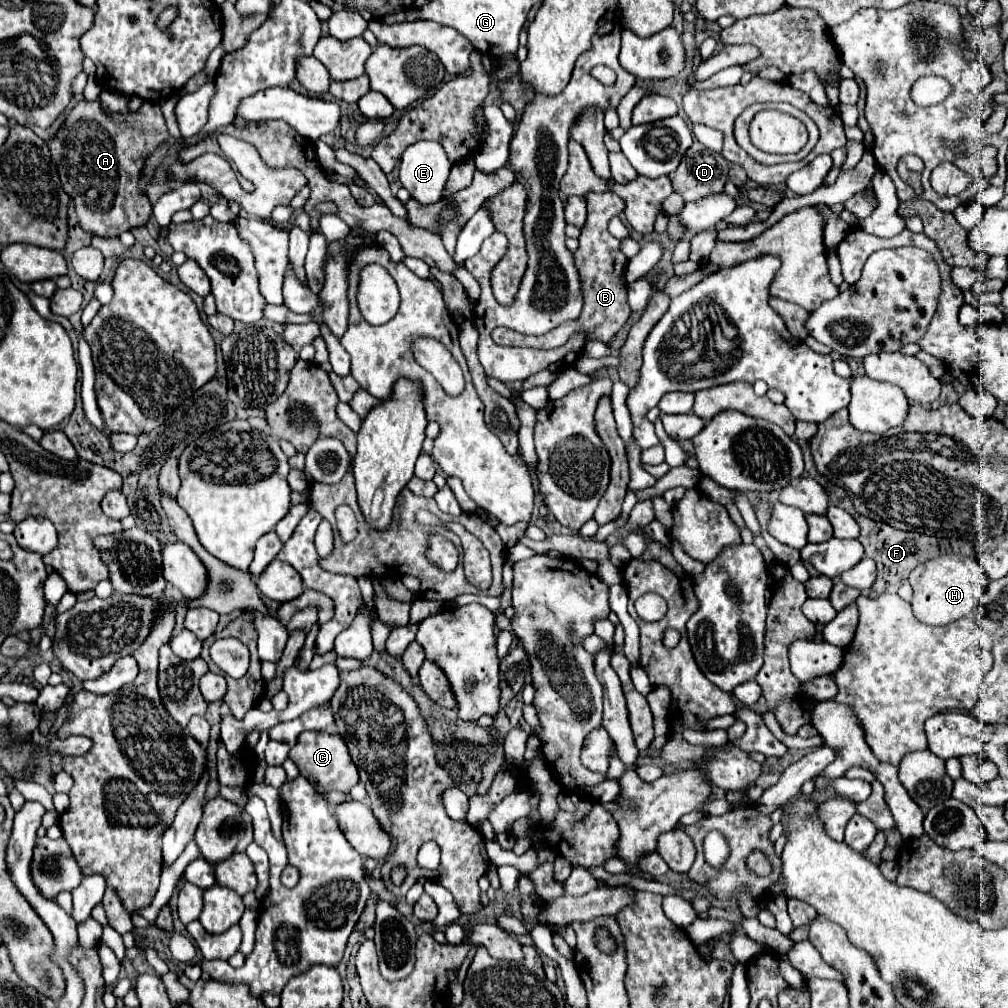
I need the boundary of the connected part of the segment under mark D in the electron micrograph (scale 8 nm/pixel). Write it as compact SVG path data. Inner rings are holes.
M694 142L686 158L682 158L680 166L668 178L684 202L696 202L712 194L722 194L728 180L728 162L722 154Z

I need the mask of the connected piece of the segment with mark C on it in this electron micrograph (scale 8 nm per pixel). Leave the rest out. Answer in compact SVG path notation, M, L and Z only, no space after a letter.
M302 732L296 746L290 750L290 758L294 764L300 768L300 774L310 780L314 786L322 788L324 792L338 790L338 792L348 792L354 784L358 784L358 768L350 758L348 746L340 734L330 734L330 732Z

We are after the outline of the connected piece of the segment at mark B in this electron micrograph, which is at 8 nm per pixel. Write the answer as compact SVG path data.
M612 190L606 192L590 192L586 194L588 202L588 218L582 226L580 234L580 248L576 250L576 268L580 272L580 282L584 290L584 310L582 316L576 321L562 324L544 335L529 336L504 327L495 328L492 331L492 338L500 346L526 347L538 349L553 349L562 346L576 332L586 336L586 342L600 340L604 344L610 344L610 340L616 336L616 332L626 324L630 318L630 308L626 302L626 284L622 280L622 274L626 270L628 258L620 254L620 240L616 240L608 232L608 220L616 214L620 214L626 208L626 202L612 194Z

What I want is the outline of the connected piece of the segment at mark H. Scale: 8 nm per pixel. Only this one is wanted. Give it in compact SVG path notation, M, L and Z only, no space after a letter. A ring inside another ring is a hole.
M946 554L932 558L920 566L916 566L908 582L912 584L914 598L912 598L912 610L914 616L930 626L942 626L950 624L958 618L968 616L980 602L982 594L988 588L988 578L976 558L960 556L960 554Z

